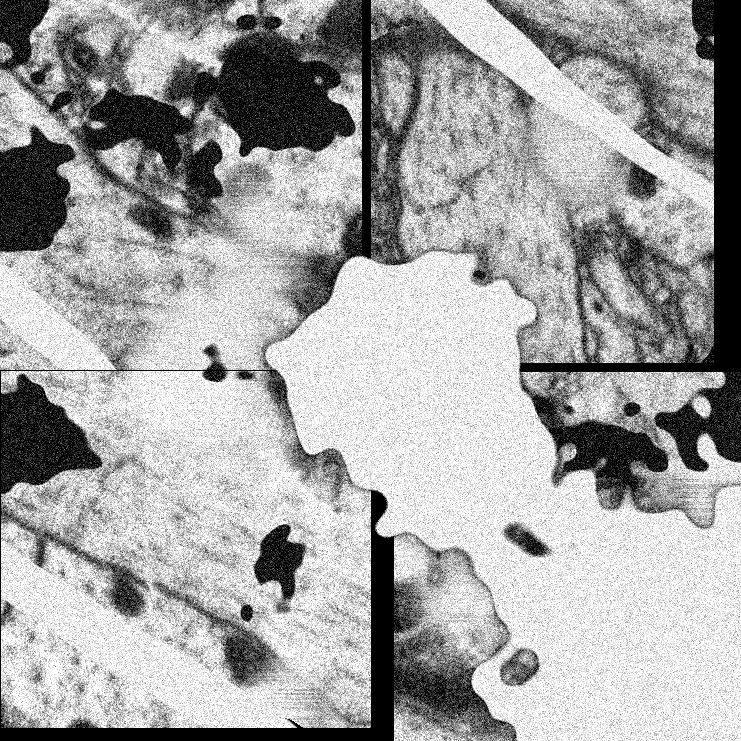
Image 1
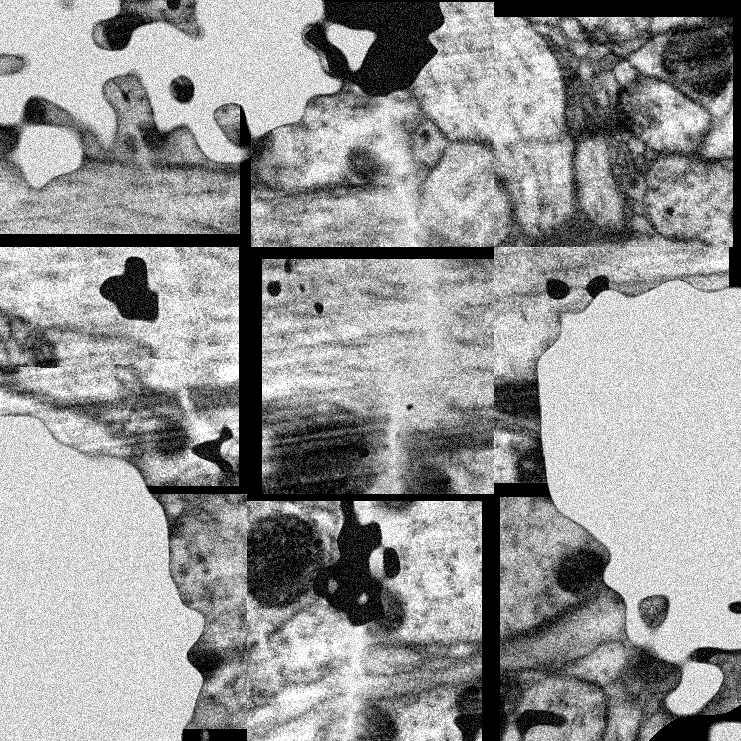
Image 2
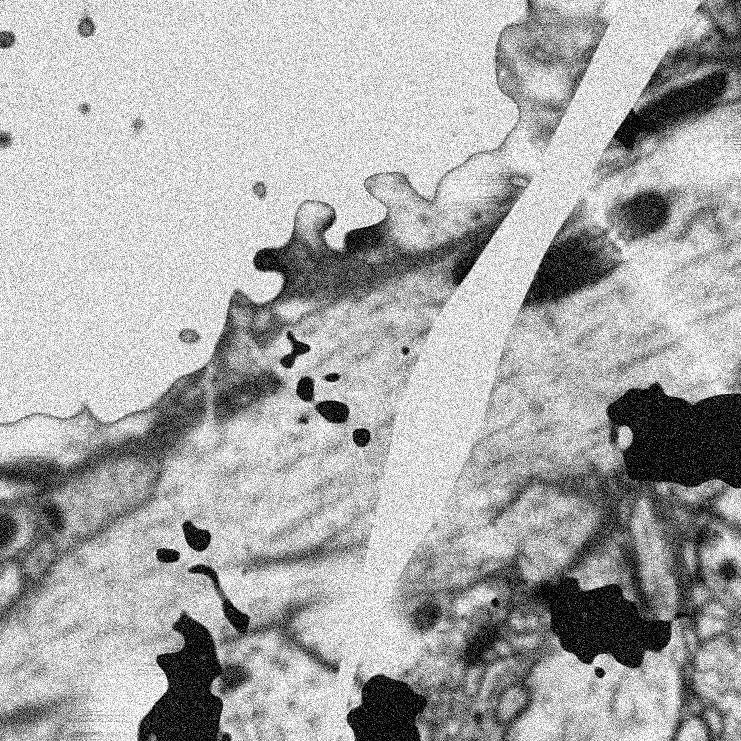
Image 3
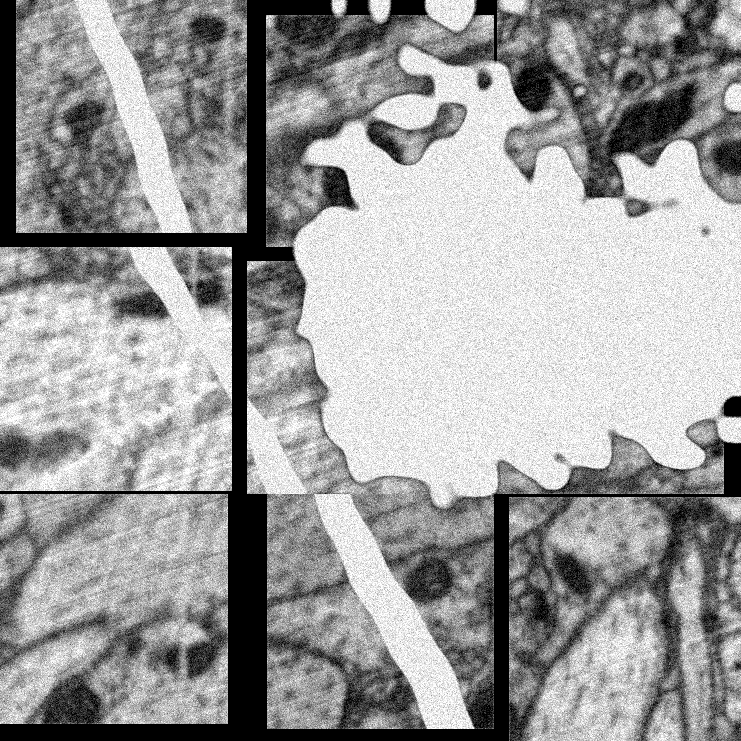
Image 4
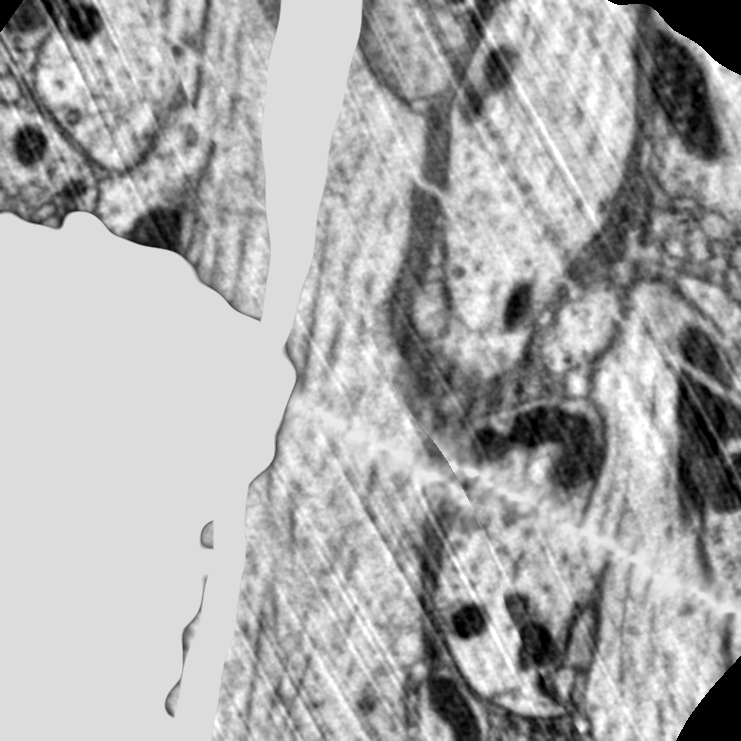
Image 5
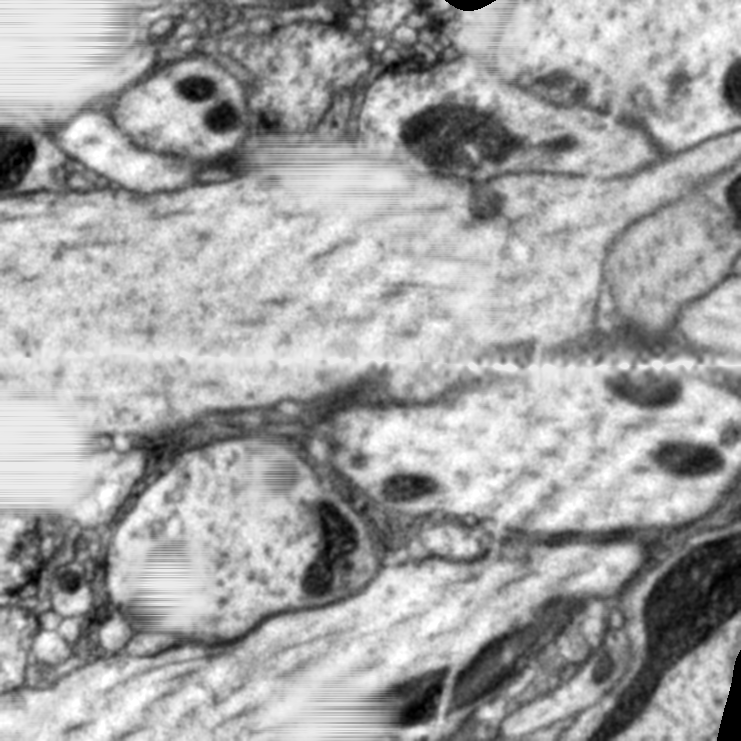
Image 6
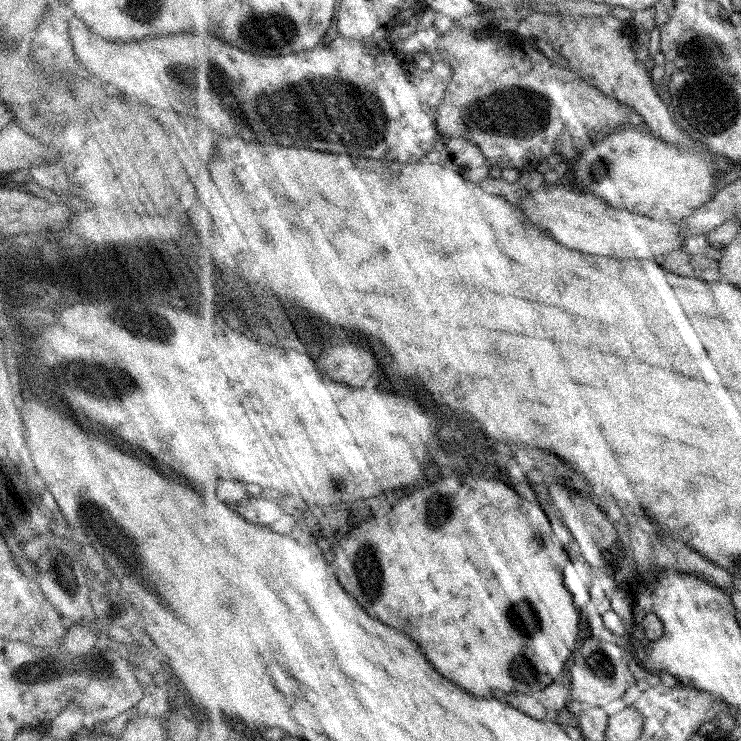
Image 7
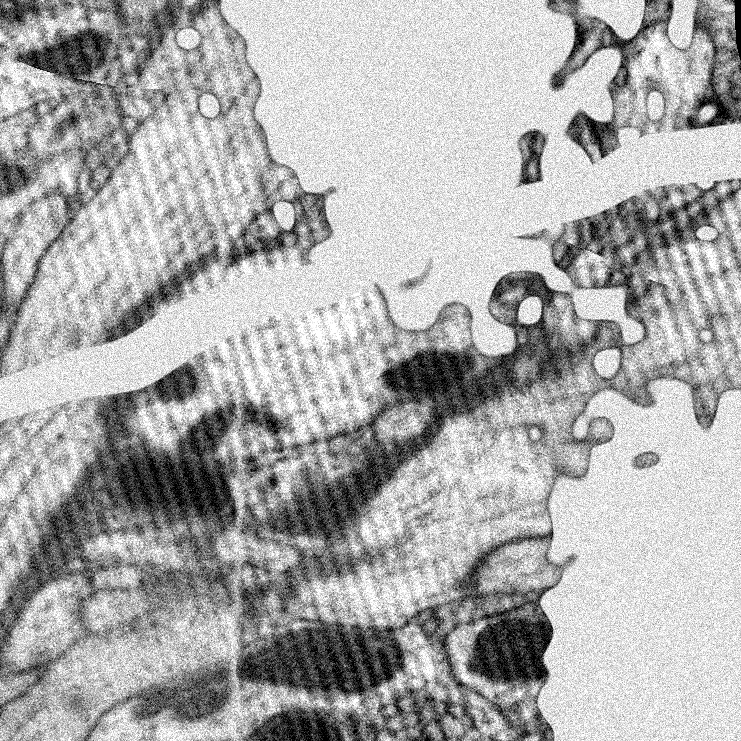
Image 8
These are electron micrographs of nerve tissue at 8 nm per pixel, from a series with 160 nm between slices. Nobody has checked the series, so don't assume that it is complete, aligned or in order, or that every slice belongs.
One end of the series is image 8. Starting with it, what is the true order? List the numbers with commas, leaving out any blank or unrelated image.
8, 7, 6, 5, 4, 3, 2, 1

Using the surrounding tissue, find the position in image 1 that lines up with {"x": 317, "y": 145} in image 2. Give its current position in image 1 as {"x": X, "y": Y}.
{"x": 684, "y": 230}

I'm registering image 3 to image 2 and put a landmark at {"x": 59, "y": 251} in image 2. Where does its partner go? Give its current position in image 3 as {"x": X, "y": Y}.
{"x": 105, "y": 588}

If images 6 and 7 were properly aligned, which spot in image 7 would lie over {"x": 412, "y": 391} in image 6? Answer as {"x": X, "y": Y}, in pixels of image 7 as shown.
{"x": 332, "y": 382}

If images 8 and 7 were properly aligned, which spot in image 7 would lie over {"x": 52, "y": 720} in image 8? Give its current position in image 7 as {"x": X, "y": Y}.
{"x": 19, "y": 55}

